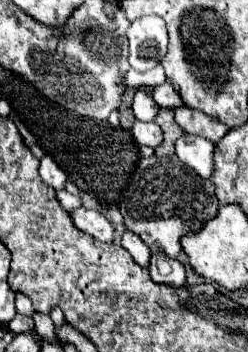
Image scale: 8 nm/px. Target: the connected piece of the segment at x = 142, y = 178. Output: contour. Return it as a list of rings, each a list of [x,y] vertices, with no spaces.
[[[154,155],[138,163],[124,191],[120,211],[124,215],[126,229],[136,233],[150,247],[150,253],[164,251],[166,257],[176,257],[182,253],[180,237],[194,231],[190,227],[200,227],[210,221],[218,213],[218,199],[214,197],[212,181],[198,177],[198,173],[188,165],[182,165],[176,155]]]

